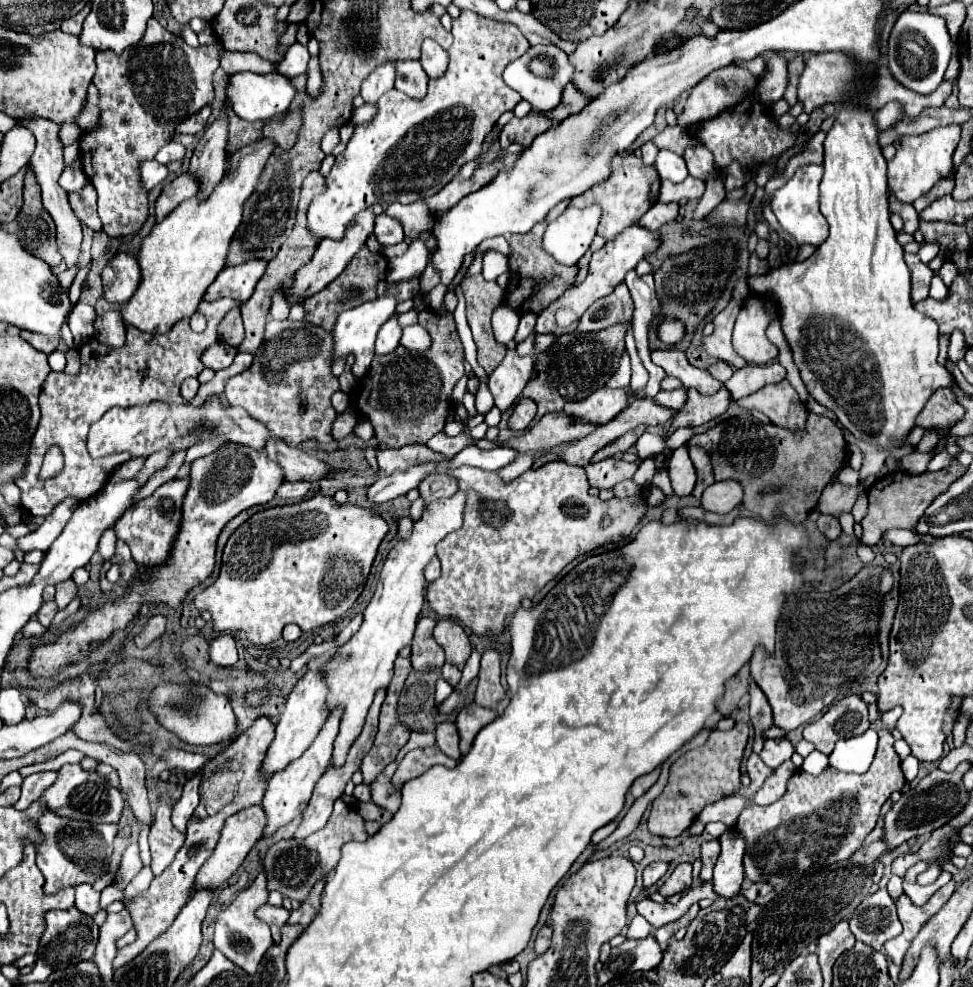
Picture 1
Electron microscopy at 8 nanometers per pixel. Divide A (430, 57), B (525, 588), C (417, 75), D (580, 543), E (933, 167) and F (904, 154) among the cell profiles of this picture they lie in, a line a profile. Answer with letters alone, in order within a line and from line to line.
A
B D
C
E F

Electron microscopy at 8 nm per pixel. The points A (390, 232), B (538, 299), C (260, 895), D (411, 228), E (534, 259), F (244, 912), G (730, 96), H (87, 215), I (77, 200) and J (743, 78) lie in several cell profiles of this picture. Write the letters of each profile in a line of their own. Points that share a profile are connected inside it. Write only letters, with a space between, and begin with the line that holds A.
A
B E
C F
D
G J
H I

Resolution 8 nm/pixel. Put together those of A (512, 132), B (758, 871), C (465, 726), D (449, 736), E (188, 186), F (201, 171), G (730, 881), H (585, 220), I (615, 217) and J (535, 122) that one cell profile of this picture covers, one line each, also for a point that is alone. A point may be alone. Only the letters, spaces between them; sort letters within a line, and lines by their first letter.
A J
B
C
D
E
F
G
H
I

